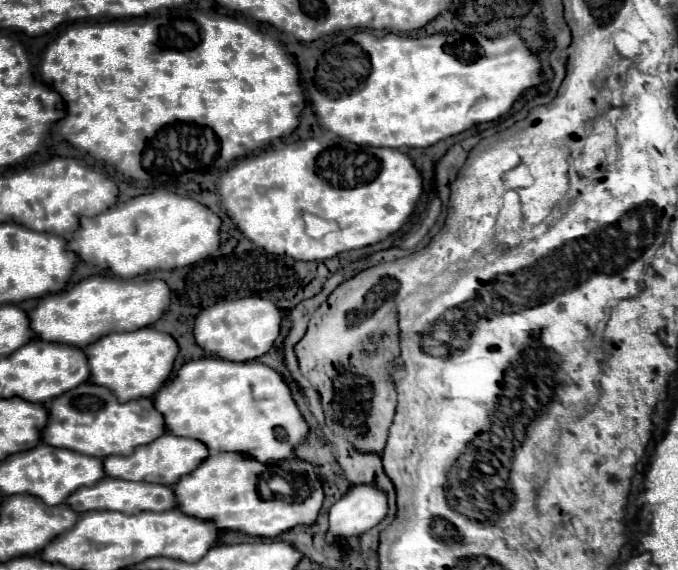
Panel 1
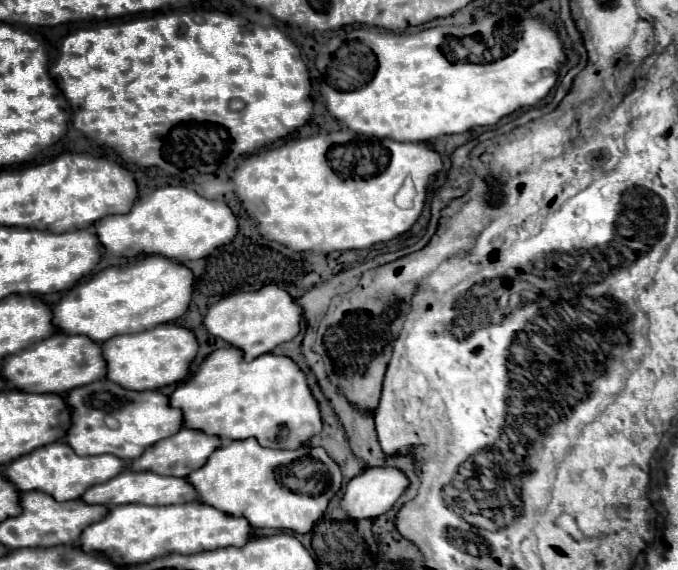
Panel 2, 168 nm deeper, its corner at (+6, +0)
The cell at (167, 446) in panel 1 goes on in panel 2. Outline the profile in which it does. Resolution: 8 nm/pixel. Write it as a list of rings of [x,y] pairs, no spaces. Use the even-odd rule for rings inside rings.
[[[182,427],[176,435],[148,447],[142,457],[134,459],[132,469],[154,469],[154,473],[186,477],[200,469],[220,445],[222,441],[216,435]]]

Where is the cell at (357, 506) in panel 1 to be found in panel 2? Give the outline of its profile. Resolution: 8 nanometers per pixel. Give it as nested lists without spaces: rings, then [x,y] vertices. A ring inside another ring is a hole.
[[[368,467],[348,483],[342,509],[352,519],[374,519],[386,513],[408,487],[410,479],[402,469]]]

